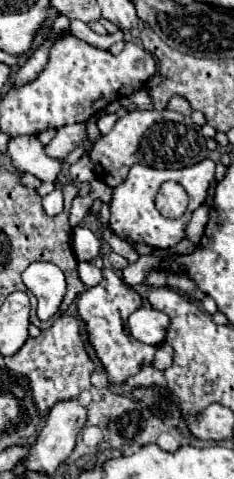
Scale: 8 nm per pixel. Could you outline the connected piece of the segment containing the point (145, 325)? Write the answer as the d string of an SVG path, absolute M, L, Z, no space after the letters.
M140 307L128 317L130 335L148 345L162 343L166 335L166 327L168 327L168 315L156 309Z

